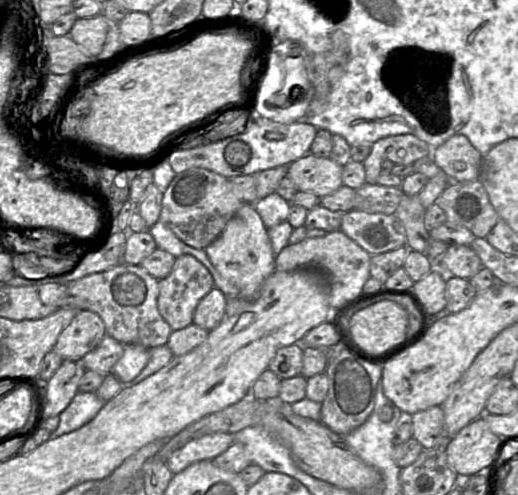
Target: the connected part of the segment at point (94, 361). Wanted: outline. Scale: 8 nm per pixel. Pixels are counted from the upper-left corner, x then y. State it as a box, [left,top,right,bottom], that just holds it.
[82,334,124,375]

